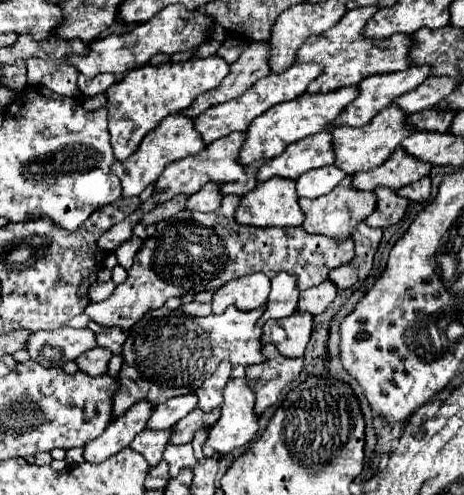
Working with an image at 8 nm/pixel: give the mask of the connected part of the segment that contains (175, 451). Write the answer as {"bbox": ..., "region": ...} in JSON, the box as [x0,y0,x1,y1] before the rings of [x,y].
{"bbox":[164,444,196,476],"region":[[[168,444],[164,450],[164,460],[170,464],[172,476],[178,476],[182,468],[192,468],[196,464],[192,444],[178,444],[178,446]]]}

